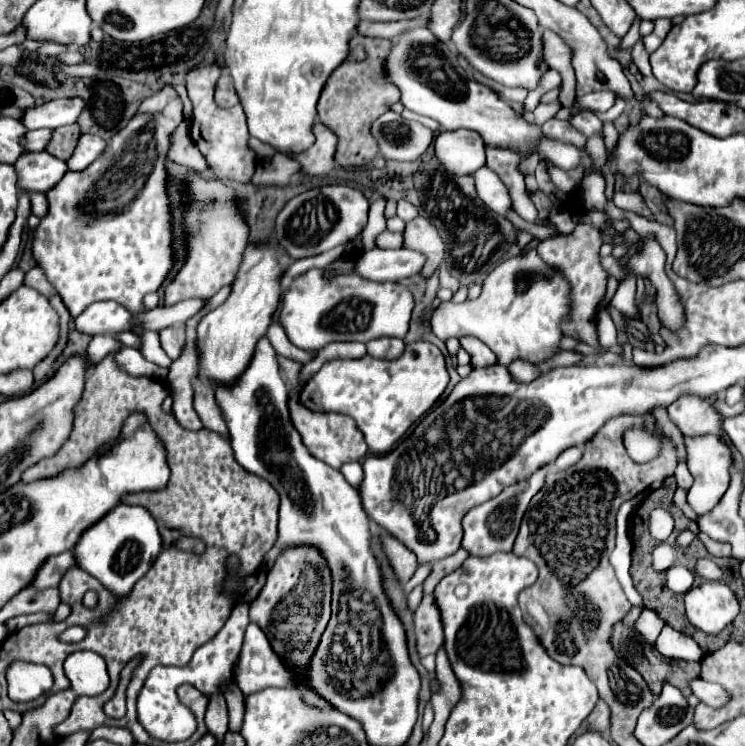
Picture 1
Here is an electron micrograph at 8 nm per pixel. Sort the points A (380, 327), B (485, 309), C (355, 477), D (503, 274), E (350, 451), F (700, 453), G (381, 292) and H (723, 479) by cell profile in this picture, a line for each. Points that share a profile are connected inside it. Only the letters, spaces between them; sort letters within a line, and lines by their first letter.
A G
B D
C
E
F H

